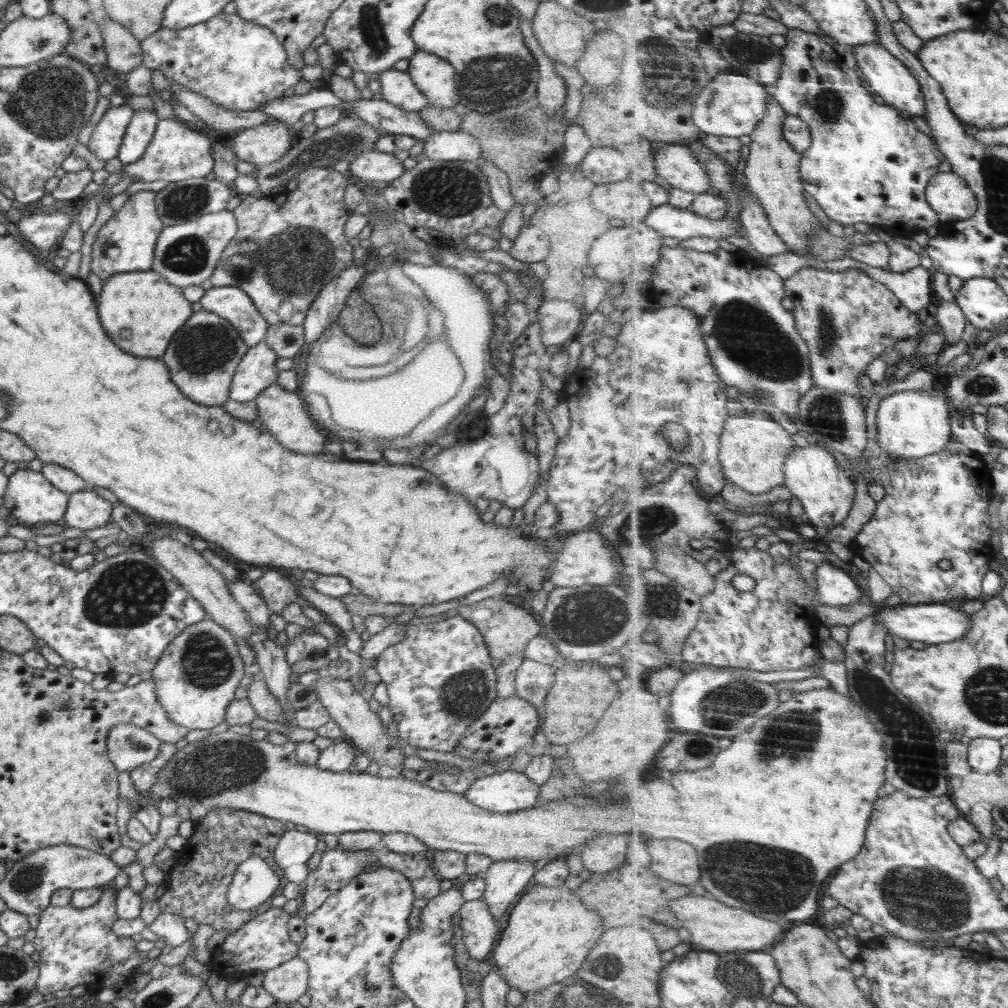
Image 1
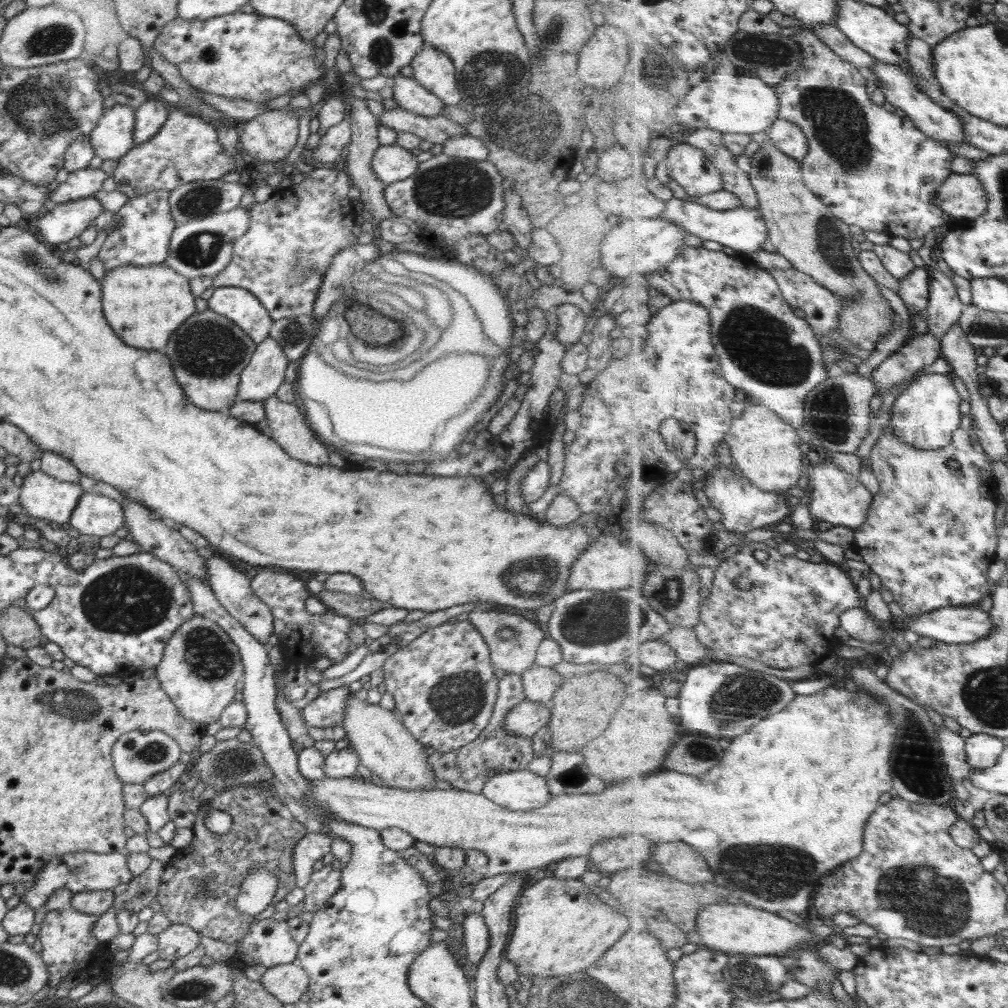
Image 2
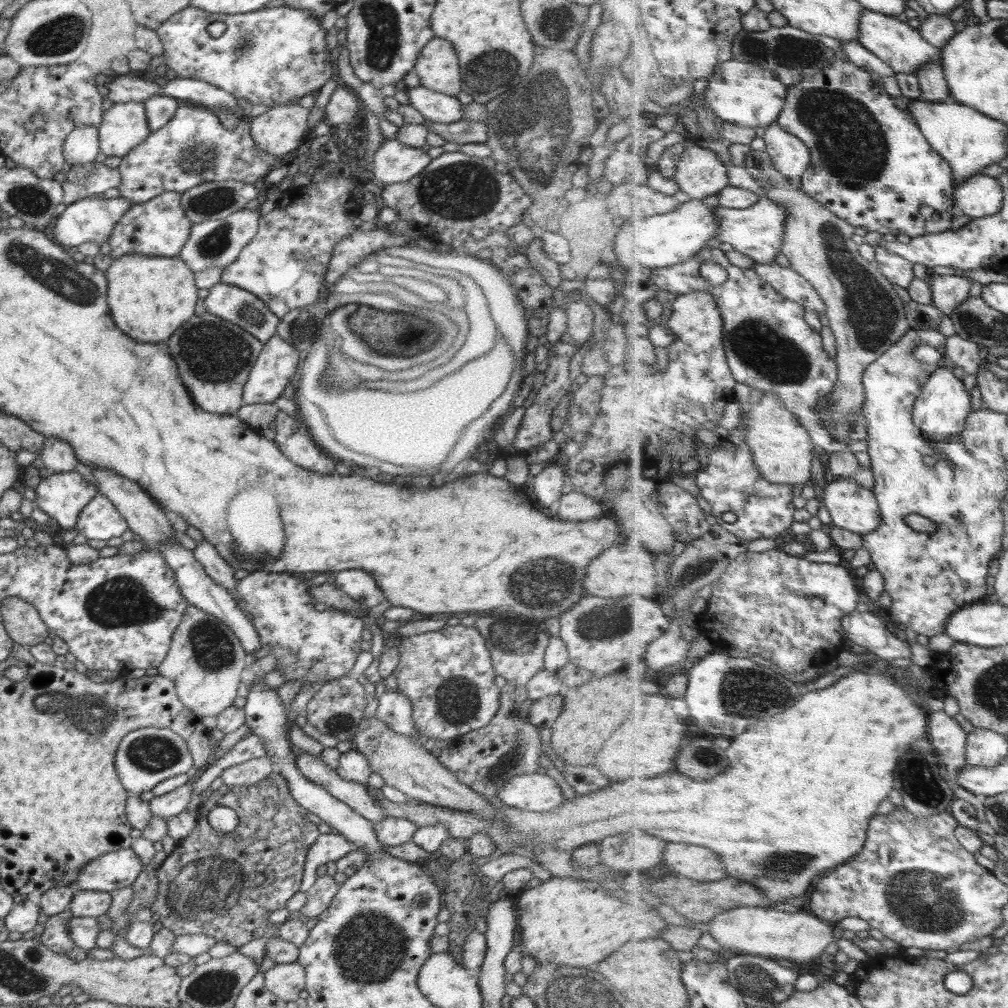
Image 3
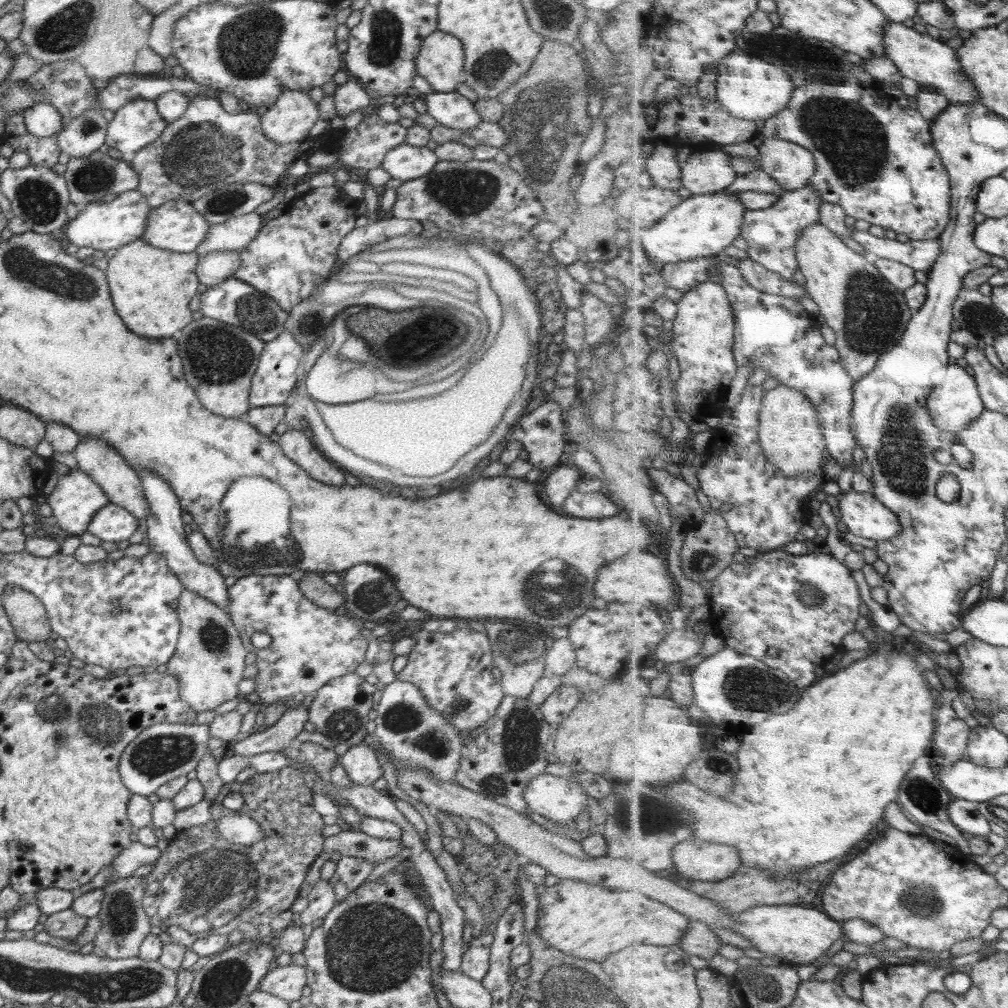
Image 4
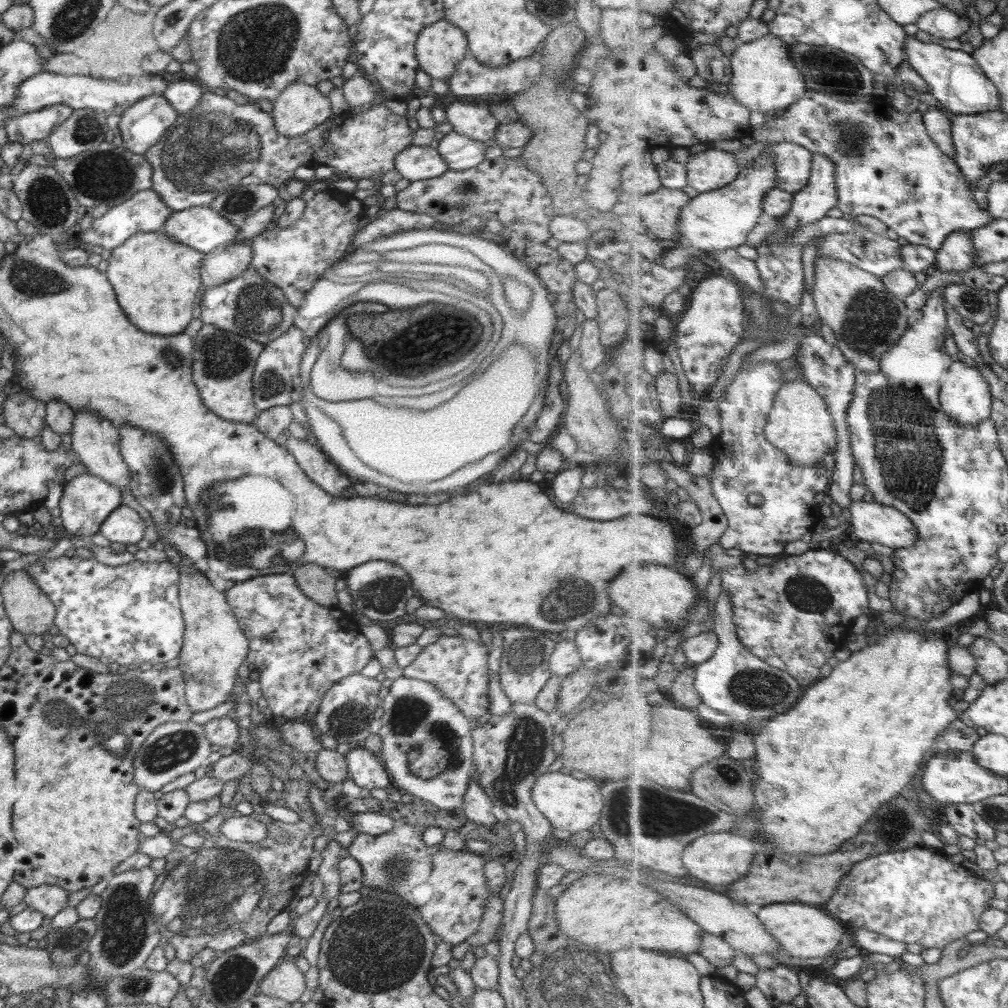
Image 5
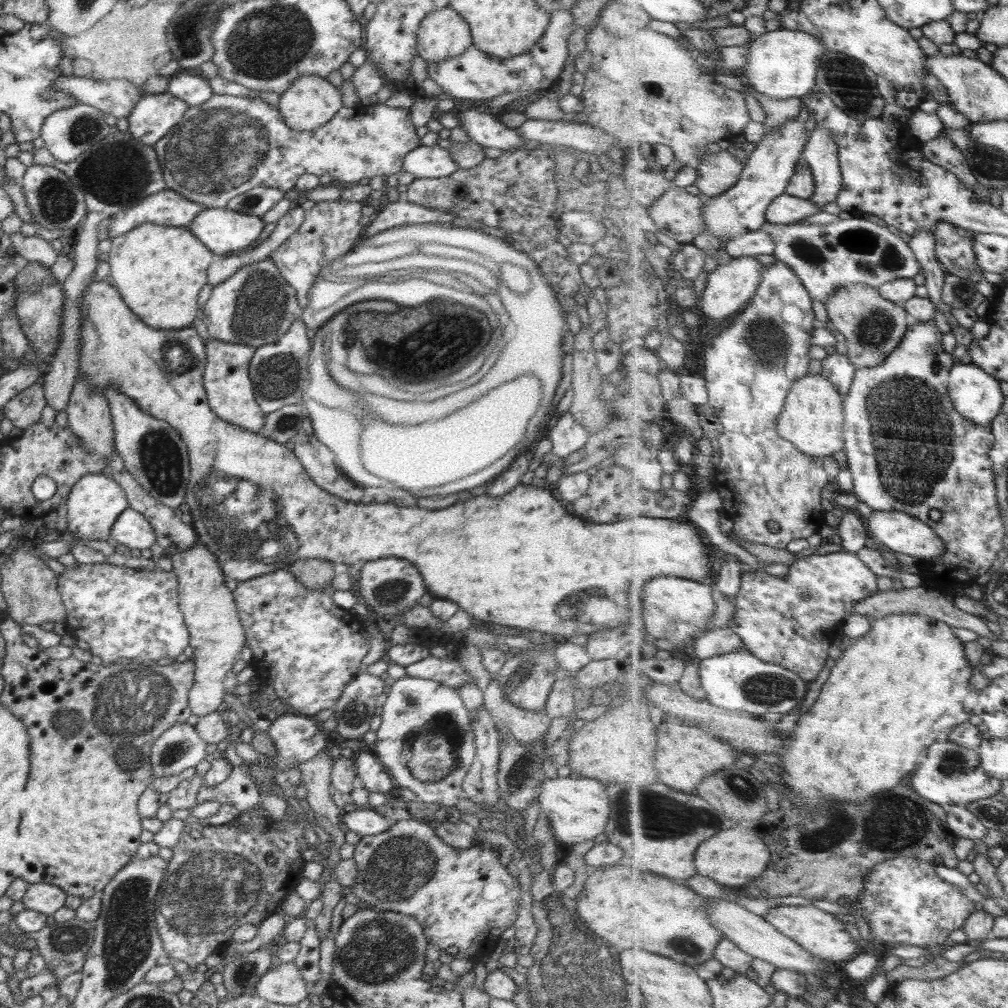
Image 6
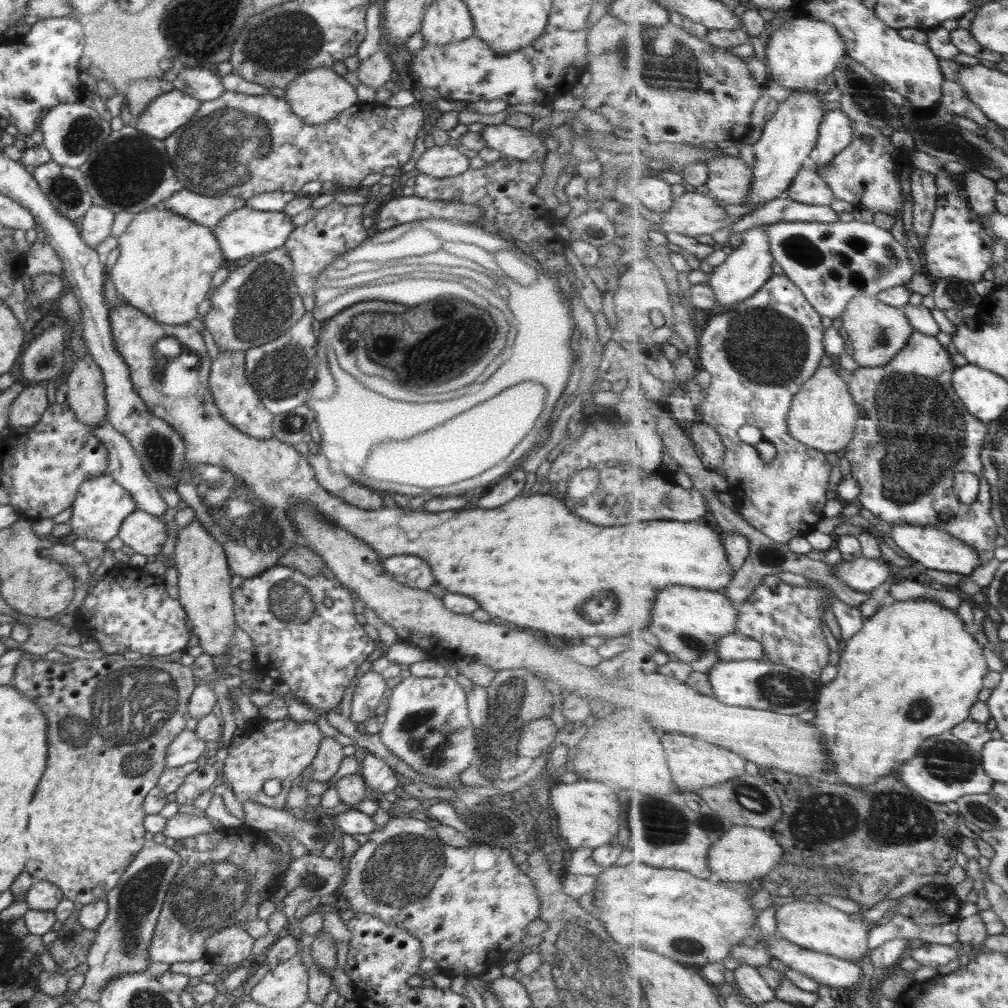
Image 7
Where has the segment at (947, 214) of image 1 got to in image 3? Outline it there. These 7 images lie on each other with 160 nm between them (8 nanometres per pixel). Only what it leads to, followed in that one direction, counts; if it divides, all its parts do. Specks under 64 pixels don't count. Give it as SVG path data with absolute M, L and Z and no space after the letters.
M979 174L971 176L962 187L955 189L957 212L975 219L998 214L1006 203L1002 181L998 177Z

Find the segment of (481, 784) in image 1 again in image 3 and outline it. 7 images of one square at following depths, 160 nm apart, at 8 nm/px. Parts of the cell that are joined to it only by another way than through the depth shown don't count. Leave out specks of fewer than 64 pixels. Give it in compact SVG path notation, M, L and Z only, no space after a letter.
M538 772L510 777L497 790L497 797L508 806L532 812L554 810L566 800L556 781Z

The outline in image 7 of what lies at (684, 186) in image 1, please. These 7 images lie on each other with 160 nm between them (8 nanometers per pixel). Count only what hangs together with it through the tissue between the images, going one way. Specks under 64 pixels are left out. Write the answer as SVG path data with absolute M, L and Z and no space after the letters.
M722 155L708 165L711 175L705 185L709 190L724 203L742 205L756 182L755 169L732 155Z

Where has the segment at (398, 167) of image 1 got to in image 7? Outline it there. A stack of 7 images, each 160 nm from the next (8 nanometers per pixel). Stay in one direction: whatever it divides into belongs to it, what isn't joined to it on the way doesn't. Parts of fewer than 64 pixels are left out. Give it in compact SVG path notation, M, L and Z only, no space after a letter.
M450 145L427 148L415 165L422 174L444 178L456 176L471 168L465 150Z

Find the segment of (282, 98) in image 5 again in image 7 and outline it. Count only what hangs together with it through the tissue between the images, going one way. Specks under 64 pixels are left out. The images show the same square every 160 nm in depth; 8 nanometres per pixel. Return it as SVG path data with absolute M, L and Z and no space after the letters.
M312 68L299 74L286 90L286 102L291 111L299 116L306 124L322 124L336 118L340 112L356 104L356 89L339 76L332 68Z

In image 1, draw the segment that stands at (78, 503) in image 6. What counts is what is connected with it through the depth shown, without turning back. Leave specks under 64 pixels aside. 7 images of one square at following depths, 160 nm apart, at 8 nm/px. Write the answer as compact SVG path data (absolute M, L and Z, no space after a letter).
M18 469L9 477L8 488L6 488L3 499L4 508L7 508L12 516L16 516L20 522L25 522L30 527L35 528L36 524L41 522L62 523L70 496L52 486L41 472Z

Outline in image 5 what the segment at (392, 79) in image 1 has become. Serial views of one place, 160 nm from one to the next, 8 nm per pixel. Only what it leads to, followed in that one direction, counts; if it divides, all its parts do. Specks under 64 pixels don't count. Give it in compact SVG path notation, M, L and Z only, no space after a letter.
M455 101L445 107L445 112L445 120L452 125L454 132L483 143L493 143L499 122L483 101Z

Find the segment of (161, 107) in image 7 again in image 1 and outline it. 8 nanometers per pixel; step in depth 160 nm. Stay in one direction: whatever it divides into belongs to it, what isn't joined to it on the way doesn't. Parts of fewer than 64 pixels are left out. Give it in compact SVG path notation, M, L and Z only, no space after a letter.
M126 102L107 109L87 142L88 150L100 160L107 161L116 157L133 111Z

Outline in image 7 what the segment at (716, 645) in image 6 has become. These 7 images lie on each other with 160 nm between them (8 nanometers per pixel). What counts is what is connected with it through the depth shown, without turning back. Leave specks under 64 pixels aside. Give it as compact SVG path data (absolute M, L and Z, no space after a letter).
M738 631L720 639L718 651L724 661L762 659L765 646L759 640Z

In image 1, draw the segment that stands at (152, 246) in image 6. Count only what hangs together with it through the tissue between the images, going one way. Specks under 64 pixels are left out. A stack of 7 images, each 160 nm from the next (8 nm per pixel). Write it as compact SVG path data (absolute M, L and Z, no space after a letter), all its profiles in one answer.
M152 268L147 271L120 272L104 281L98 300L99 319L104 332L112 338L118 348L132 352L132 356L158 358L162 356L175 332L192 316L191 302L183 295L183 289L170 284L160 273Z

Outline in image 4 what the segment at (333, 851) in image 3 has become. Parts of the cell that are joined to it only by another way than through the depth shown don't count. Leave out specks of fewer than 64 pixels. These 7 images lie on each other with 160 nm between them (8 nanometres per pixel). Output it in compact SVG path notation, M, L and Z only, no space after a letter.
M356 829L340 831L336 835L326 837L321 853L308 869L300 887L299 896L308 896L312 887L320 880L322 865L334 850L339 850L342 855L365 858L367 861L379 864L396 856L401 847L403 845L400 838L399 840L382 840Z

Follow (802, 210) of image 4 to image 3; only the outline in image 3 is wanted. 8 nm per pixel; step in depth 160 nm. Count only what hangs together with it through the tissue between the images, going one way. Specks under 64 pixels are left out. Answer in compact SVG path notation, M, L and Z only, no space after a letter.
M764 196L754 206L738 209L718 205L715 210L721 226L718 239L722 243L734 246L743 254L751 257L756 263L776 263L776 256L783 252L784 240L787 239L788 211L783 204L774 202Z

